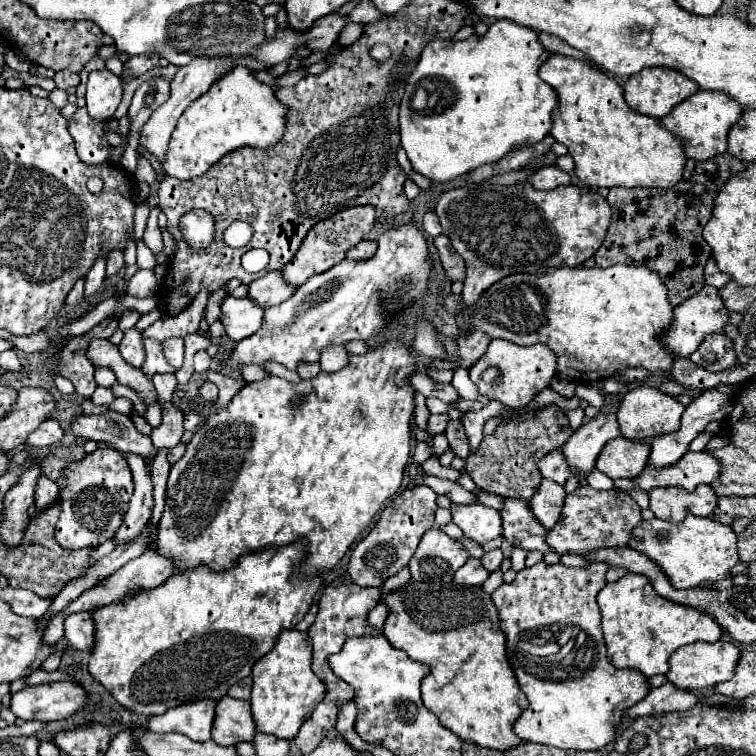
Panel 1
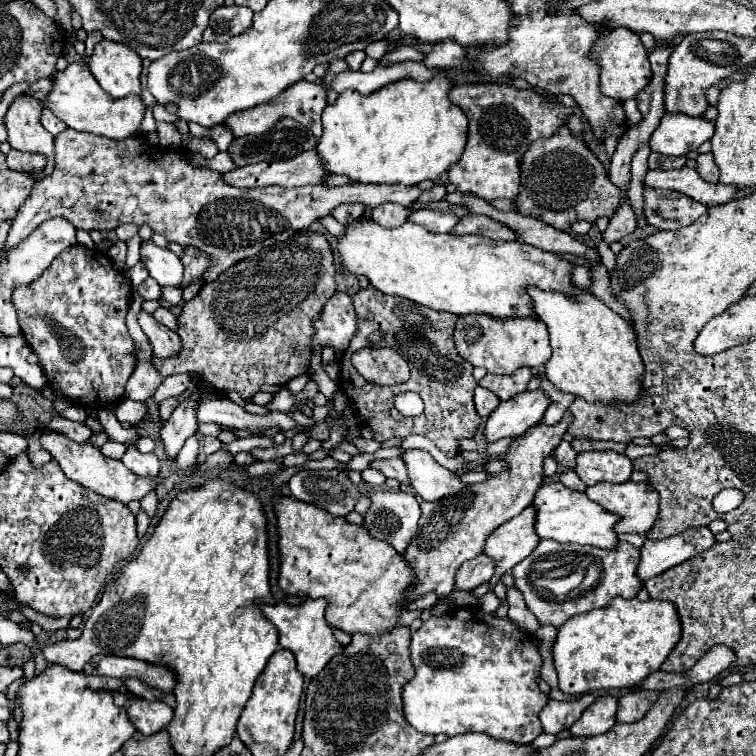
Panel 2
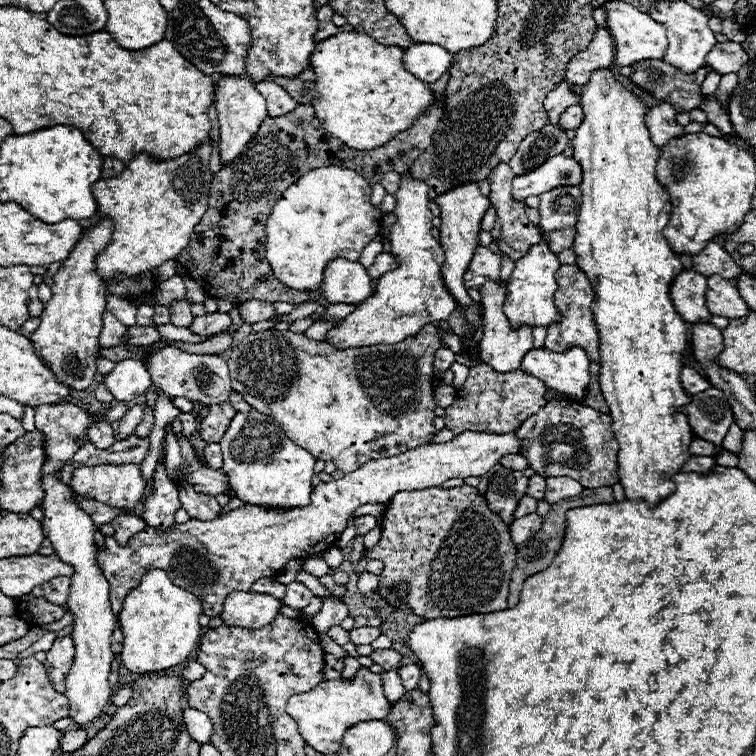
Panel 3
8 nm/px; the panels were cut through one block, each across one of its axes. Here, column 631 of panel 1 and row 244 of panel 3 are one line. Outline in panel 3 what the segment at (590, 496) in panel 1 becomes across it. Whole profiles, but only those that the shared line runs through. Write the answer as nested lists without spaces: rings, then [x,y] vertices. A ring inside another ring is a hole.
[[[498,164],[492,174],[488,176],[490,180],[490,206],[496,210],[496,222],[494,222],[494,228],[490,230],[494,242],[498,244],[498,254],[500,256],[508,256],[512,262],[518,262],[528,250],[530,246],[534,244],[540,244],[542,242],[542,228],[538,224],[532,224],[526,216],[526,204],[524,202],[516,202],[512,198],[512,180],[514,180],[514,174],[510,170],[508,164]]]

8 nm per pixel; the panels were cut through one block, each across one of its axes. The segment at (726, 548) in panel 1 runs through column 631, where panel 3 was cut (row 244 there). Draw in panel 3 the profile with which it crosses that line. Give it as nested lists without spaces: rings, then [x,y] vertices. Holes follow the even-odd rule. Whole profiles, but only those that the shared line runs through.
[[[544,240],[538,246],[532,246],[524,258],[516,262],[516,268],[510,276],[508,290],[506,290],[506,302],[504,302],[504,314],[510,318],[510,326],[550,326],[558,320],[558,312],[554,306],[554,292],[558,290],[558,284],[554,280],[554,274],[558,270],[560,262],[554,252],[550,252],[548,242]]]

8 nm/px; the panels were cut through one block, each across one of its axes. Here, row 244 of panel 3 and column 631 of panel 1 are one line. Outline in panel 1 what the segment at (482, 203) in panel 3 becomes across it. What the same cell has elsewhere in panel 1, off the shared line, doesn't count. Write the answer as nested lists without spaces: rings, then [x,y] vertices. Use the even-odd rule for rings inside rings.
[[[618,436],[610,440],[598,454],[596,470],[604,472],[612,480],[636,478],[648,464],[648,456],[650,456],[650,444]]]

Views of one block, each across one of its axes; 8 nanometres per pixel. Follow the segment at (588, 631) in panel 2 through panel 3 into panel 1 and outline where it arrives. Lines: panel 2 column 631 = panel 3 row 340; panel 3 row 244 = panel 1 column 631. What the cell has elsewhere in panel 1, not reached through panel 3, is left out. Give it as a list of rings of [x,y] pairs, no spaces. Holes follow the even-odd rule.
[[[626,574],[618,582],[606,584],[598,592],[600,626],[608,648],[608,660],[616,668],[632,668],[646,678],[668,672],[668,658],[684,644],[718,642],[722,636],[720,626],[702,610],[670,602],[658,596],[650,580],[642,574]]]

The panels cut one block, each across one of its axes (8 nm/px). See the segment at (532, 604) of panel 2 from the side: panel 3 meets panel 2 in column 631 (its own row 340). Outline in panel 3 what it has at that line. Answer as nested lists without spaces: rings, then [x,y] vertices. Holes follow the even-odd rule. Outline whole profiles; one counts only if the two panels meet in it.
[[[562,264],[556,272],[556,282],[558,282],[558,290],[554,294],[554,304],[558,308],[560,318],[558,322],[548,326],[544,346],[558,354],[566,352],[572,346],[580,346],[592,362],[600,362],[600,342],[598,342],[598,332],[590,310],[590,304],[594,302],[594,294],[592,294],[592,284],[588,276],[576,264]]]

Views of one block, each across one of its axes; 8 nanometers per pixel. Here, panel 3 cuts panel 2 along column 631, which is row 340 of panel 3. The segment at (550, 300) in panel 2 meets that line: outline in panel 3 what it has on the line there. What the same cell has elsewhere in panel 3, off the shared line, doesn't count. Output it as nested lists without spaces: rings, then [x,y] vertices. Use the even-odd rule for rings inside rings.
[[[404,174],[396,192],[394,214],[398,220],[392,224],[390,232],[390,252],[398,254],[398,268],[378,278],[374,296],[350,312],[338,326],[328,330],[326,342],[330,342],[334,348],[346,350],[374,344],[396,344],[408,336],[414,336],[422,326],[430,322],[448,320],[448,316],[456,310],[458,304],[444,288],[440,274],[444,250],[430,234],[434,216],[428,210],[428,202],[428,186],[420,180],[414,180],[410,174]]]

